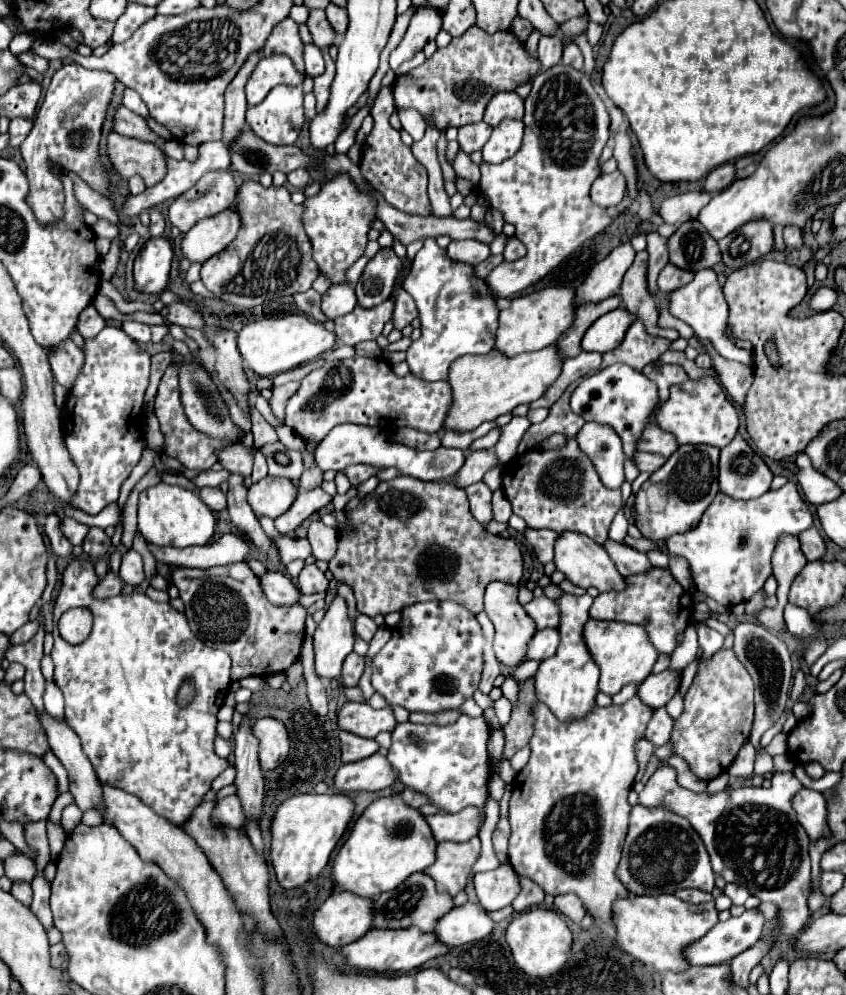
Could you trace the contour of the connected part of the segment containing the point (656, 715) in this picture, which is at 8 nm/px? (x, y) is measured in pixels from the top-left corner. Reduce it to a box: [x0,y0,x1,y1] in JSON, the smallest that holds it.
[645,708,675,746]

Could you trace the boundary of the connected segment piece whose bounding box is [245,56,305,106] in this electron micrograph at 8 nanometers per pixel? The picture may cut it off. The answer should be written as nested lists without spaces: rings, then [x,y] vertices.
[[[279,56],[279,60],[259,60],[245,86],[247,104],[249,106],[259,104],[277,84],[301,86],[303,80],[305,76],[293,66],[291,58],[287,56]]]

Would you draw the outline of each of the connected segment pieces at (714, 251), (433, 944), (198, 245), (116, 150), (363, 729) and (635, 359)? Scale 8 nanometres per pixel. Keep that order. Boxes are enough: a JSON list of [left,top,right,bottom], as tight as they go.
[[669,220,721,272],[341,928,449,972],[181,206,241,262],[107,132,167,188],[337,702,397,738],[603,318,669,370]]

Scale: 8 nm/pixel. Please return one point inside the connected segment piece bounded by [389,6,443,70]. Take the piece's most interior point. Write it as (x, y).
(427, 21)

